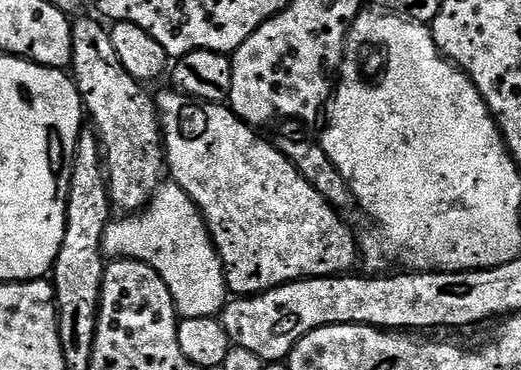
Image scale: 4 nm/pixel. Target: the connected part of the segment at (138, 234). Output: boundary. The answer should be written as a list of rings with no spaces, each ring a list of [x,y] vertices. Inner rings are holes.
[[[164,183],[142,209],[120,217],[120,221],[112,220],[103,236],[103,251],[108,258],[140,261],[153,267],[165,279],[180,318],[201,319],[222,310],[229,297],[223,264],[211,242],[203,212],[182,187]]]

